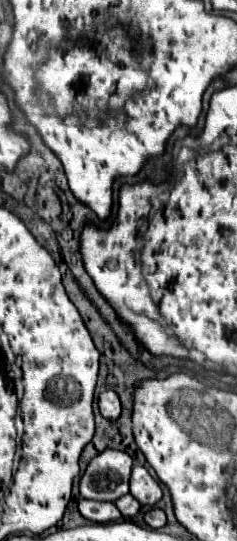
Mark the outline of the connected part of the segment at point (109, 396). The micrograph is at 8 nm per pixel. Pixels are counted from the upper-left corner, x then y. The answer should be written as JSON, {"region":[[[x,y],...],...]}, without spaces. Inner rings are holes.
{"region":[[[104,390],[98,398],[98,408],[100,414],[108,420],[116,420],[120,416],[120,400],[118,394],[114,390]]]}

